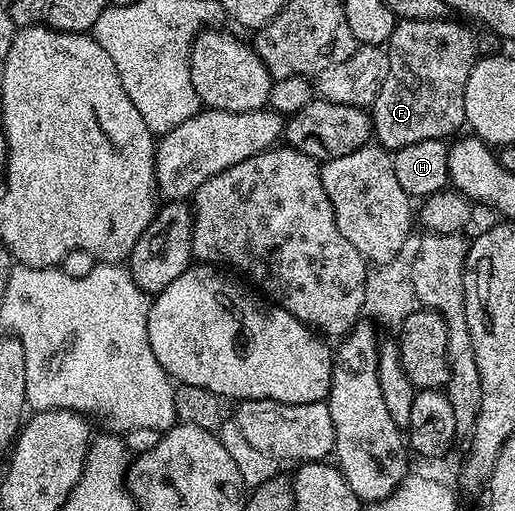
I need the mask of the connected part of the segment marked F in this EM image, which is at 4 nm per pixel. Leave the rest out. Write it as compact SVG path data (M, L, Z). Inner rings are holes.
M455 17L439 20L400 19L396 22L391 39L385 45L389 57L389 77L385 77L381 93L377 93L369 108L374 138L378 146L388 152L400 151L405 145L417 145L417 141L446 140L447 135L459 133L454 131L464 130L467 122L465 85L477 56L472 28L458 21L463 22Z

